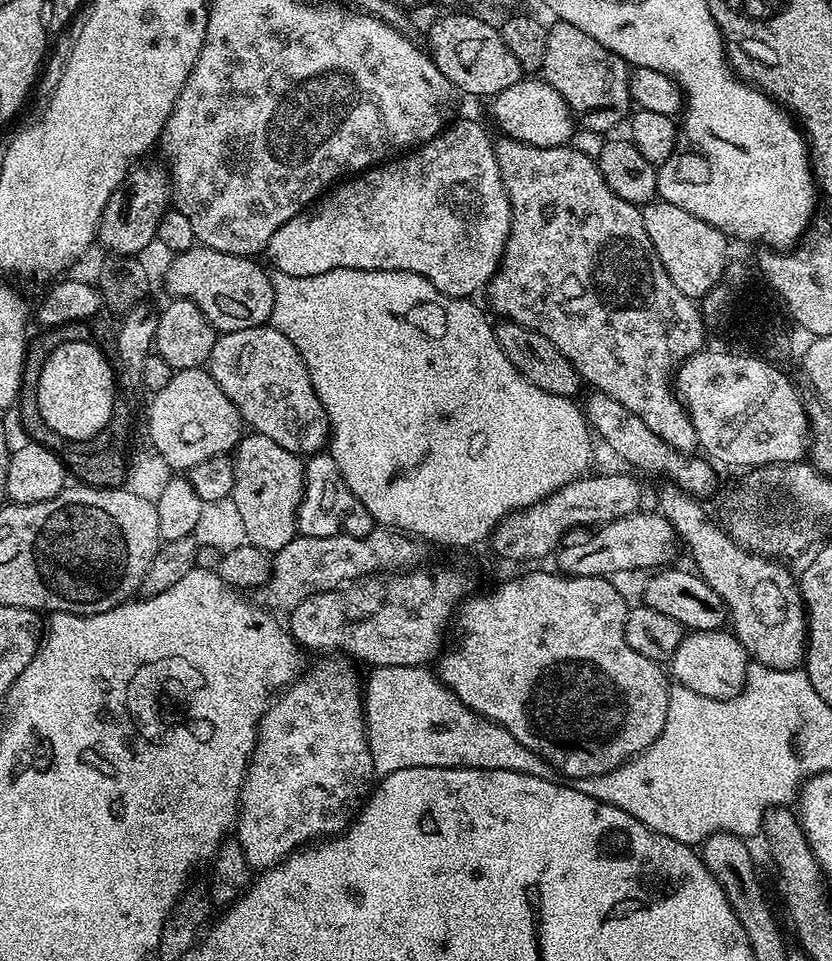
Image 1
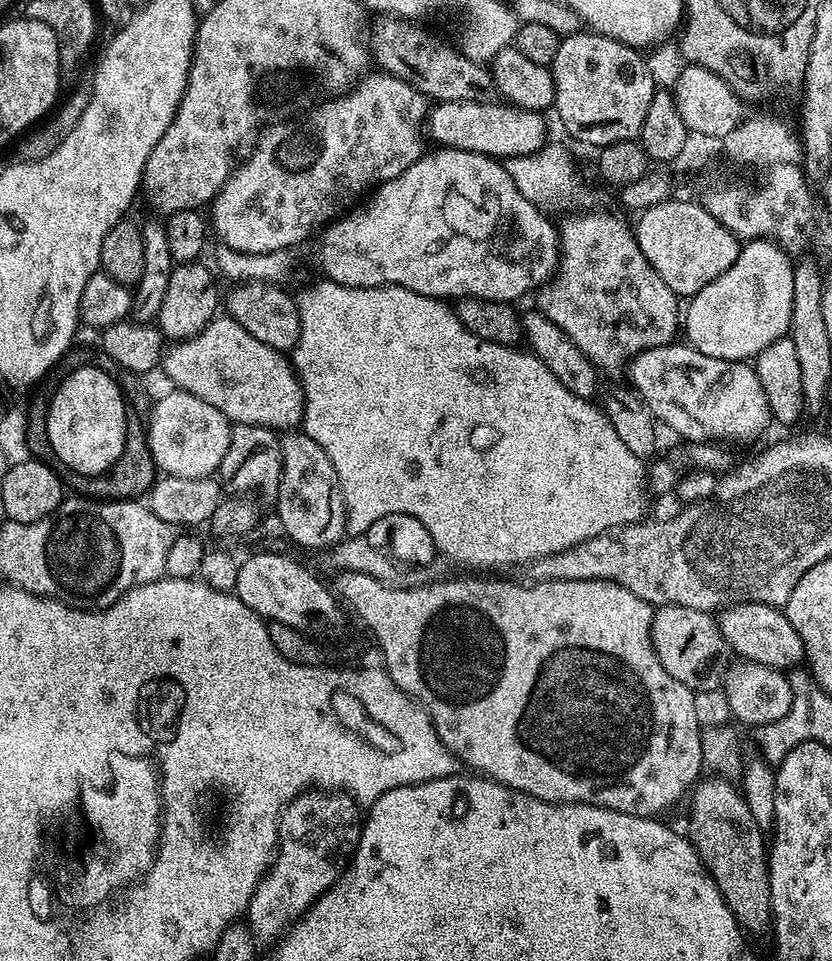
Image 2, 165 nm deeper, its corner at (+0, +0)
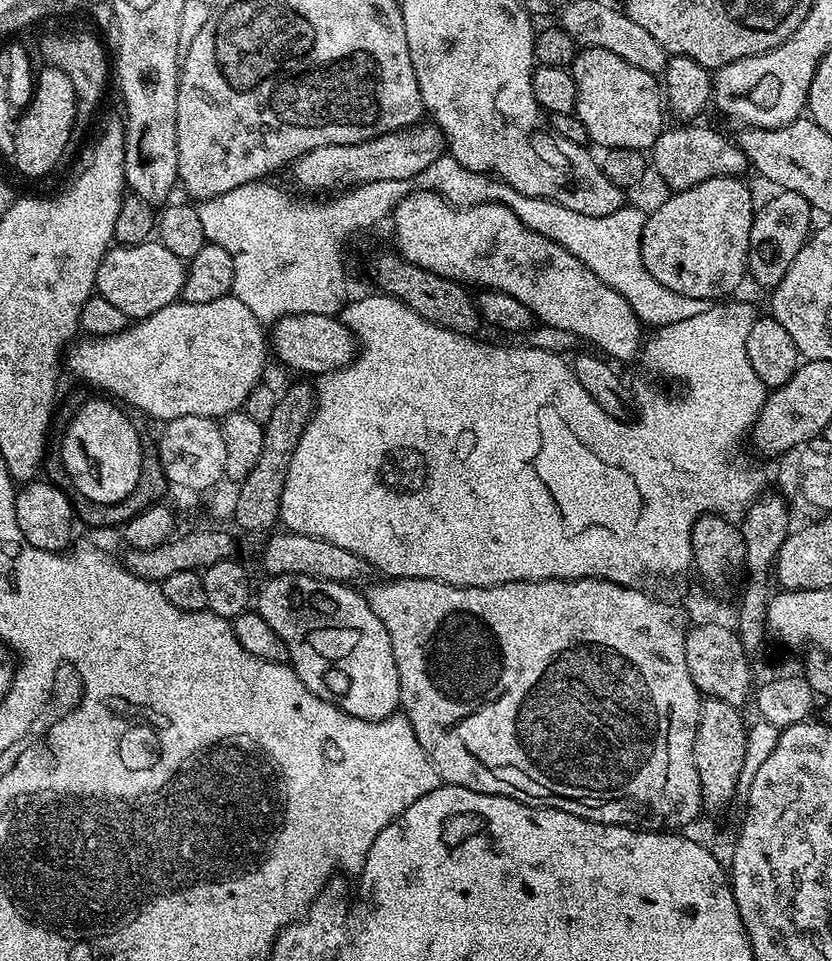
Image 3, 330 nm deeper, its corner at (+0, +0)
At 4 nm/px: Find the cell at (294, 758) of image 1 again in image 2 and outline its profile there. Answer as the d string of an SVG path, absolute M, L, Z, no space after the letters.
M309 790L285 806L276 859L258 882L246 913L247 926L261 945L283 937L310 905L336 884L356 853L361 827L361 805L343 792Z

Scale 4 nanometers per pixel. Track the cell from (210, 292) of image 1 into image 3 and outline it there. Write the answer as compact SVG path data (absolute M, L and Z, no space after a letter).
M296 313L275 321L270 328L270 348L288 368L296 372L309 372L309 377L319 378L325 372L345 368L357 355L358 341L343 319L326 314Z

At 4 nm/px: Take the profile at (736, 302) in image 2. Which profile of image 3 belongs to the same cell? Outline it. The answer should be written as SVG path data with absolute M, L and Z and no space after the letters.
M781 189L753 213L748 252L749 275L766 288L776 287L790 268L790 263L808 239L814 210L806 198L793 191Z

